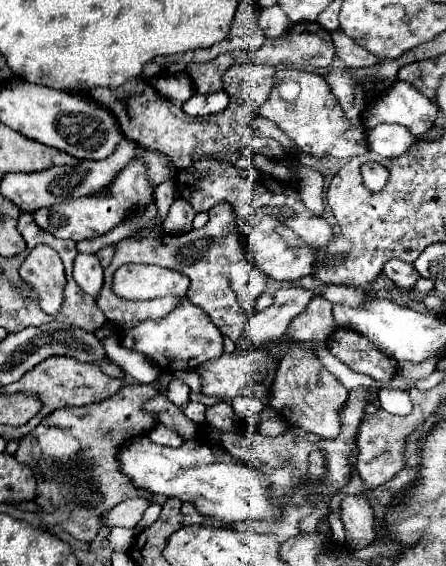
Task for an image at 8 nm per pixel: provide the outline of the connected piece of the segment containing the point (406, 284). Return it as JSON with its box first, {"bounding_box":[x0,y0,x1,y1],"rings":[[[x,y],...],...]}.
{"bounding_box":[384,259,420,291],"rings":[[[390,259],[390,263],[386,263],[384,267],[384,275],[388,275],[400,291],[412,291],[416,281],[420,279],[416,267],[410,263],[402,263],[400,259]]]}

